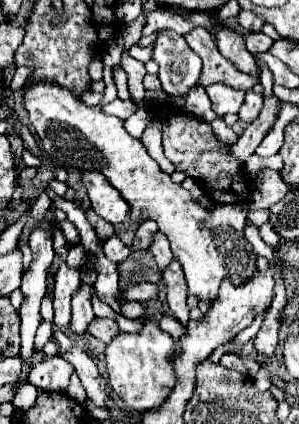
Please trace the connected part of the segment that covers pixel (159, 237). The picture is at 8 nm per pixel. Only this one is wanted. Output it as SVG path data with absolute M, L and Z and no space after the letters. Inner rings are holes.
M160 231L154 233L152 237L152 245L150 245L150 253L156 257L156 263L158 263L158 269L162 271L168 261L172 259L172 251L170 251L170 245L168 245L168 239L164 239L164 235Z

